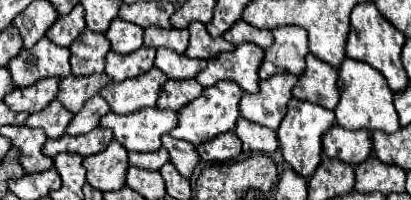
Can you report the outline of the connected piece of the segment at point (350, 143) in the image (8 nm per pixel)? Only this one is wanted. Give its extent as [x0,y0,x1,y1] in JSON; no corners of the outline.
[322,124,372,166]

